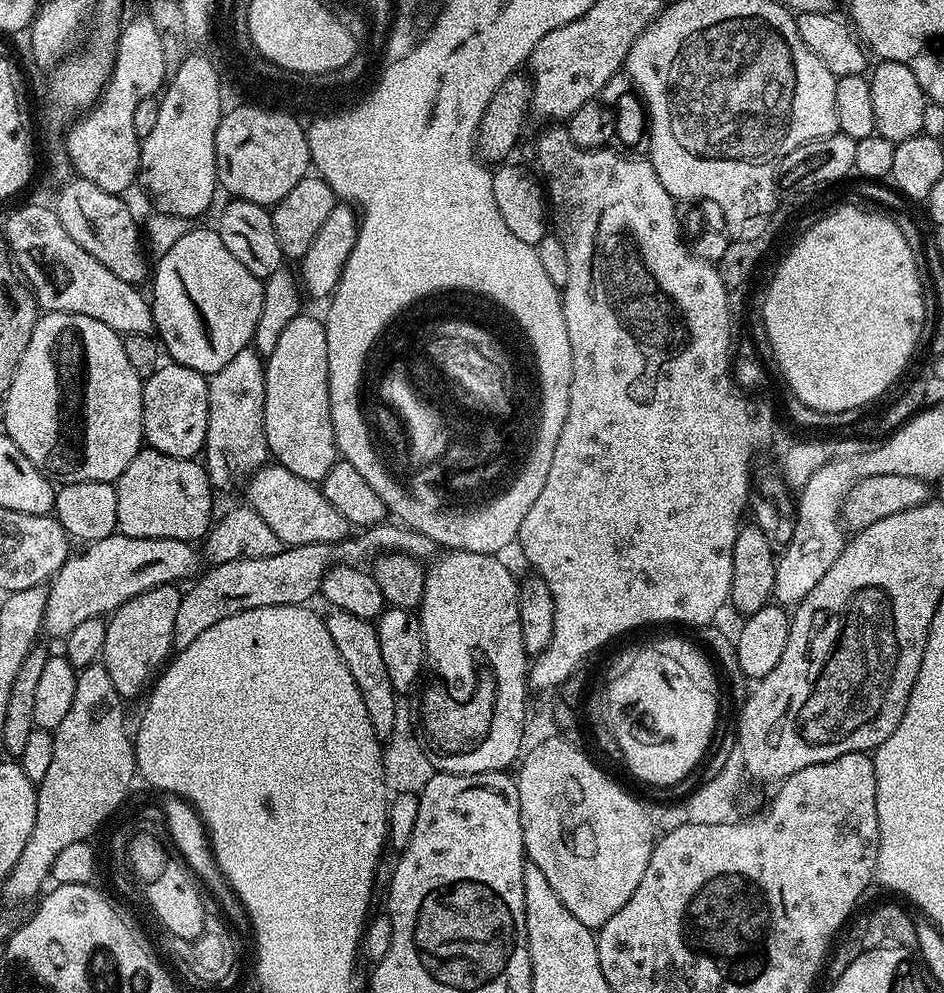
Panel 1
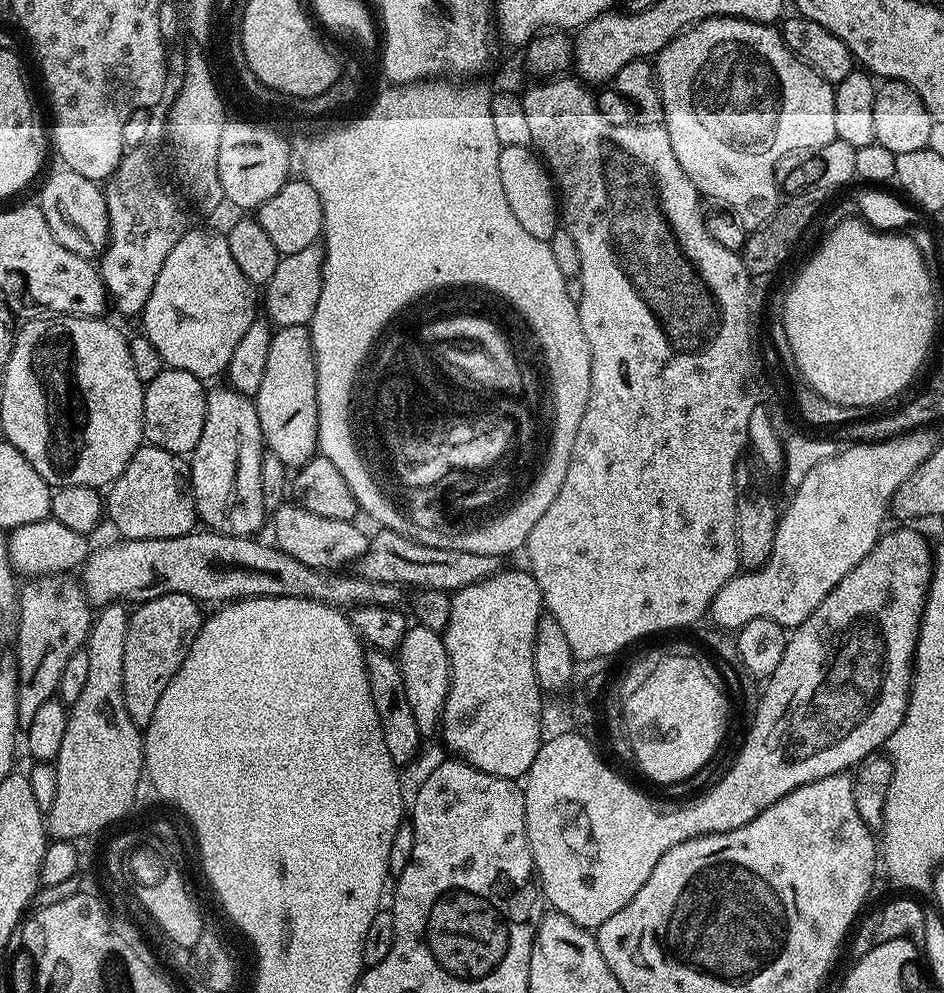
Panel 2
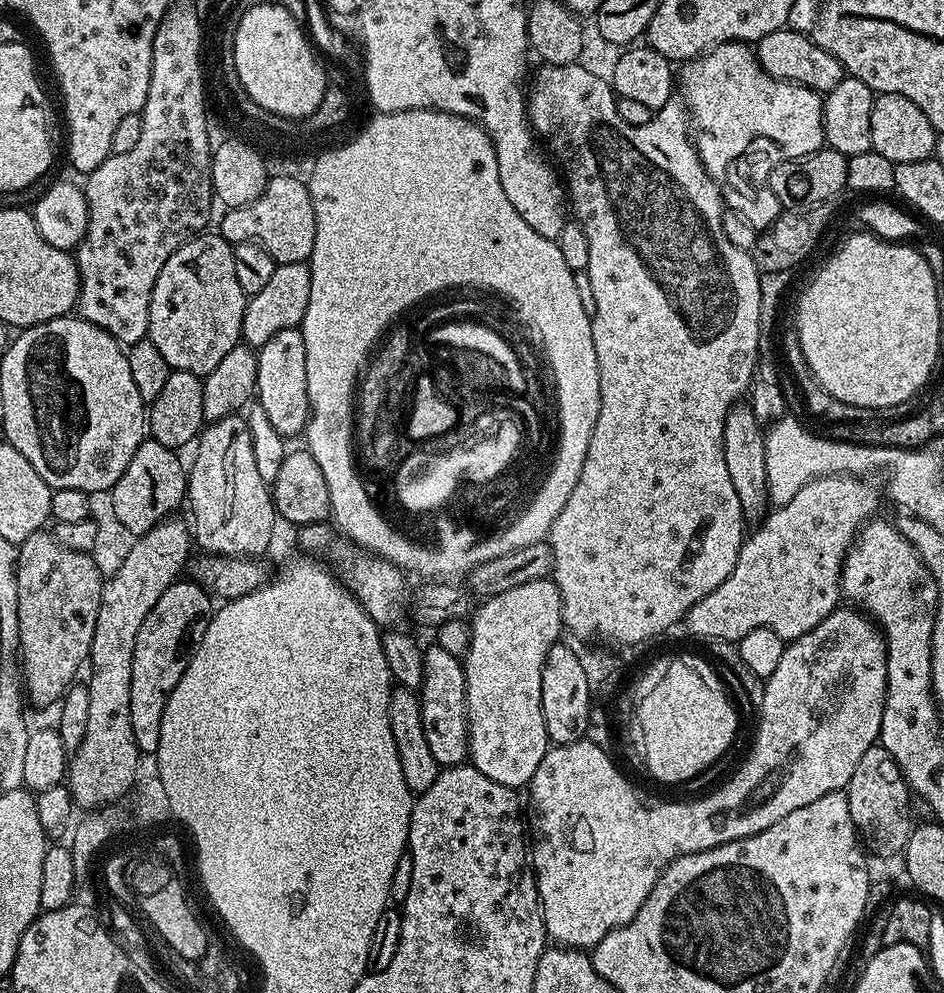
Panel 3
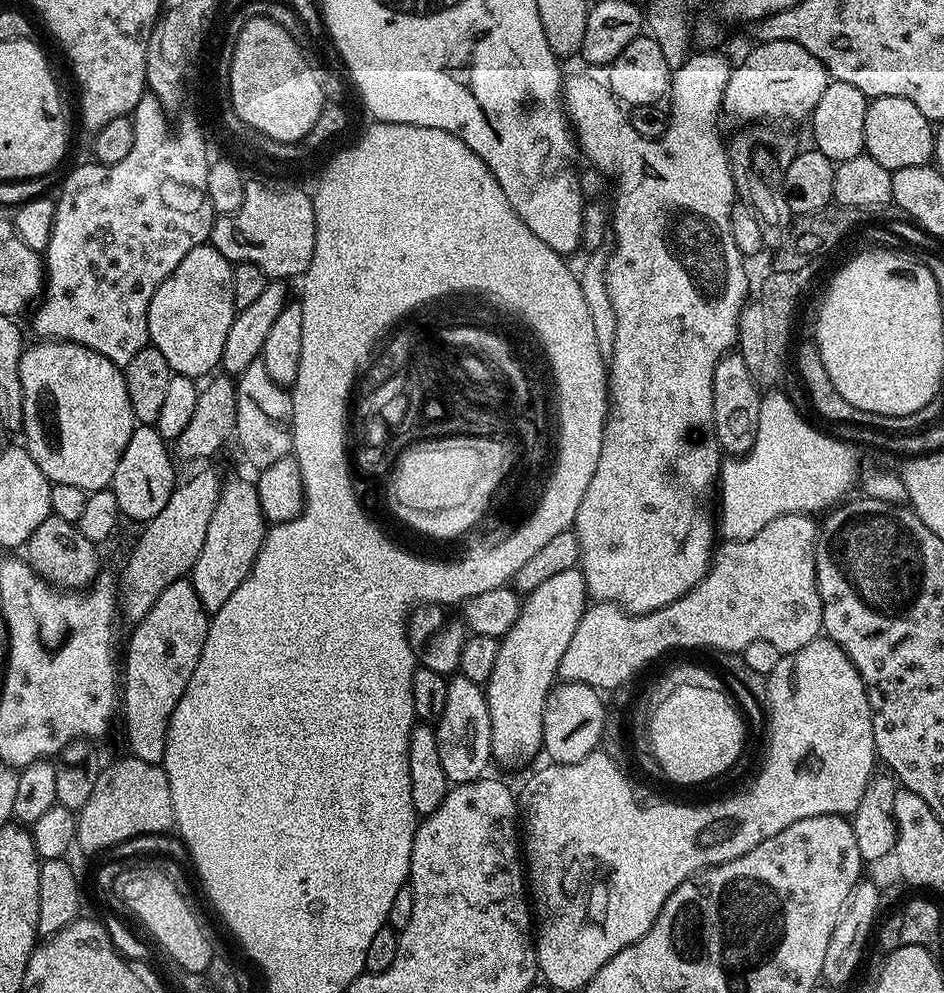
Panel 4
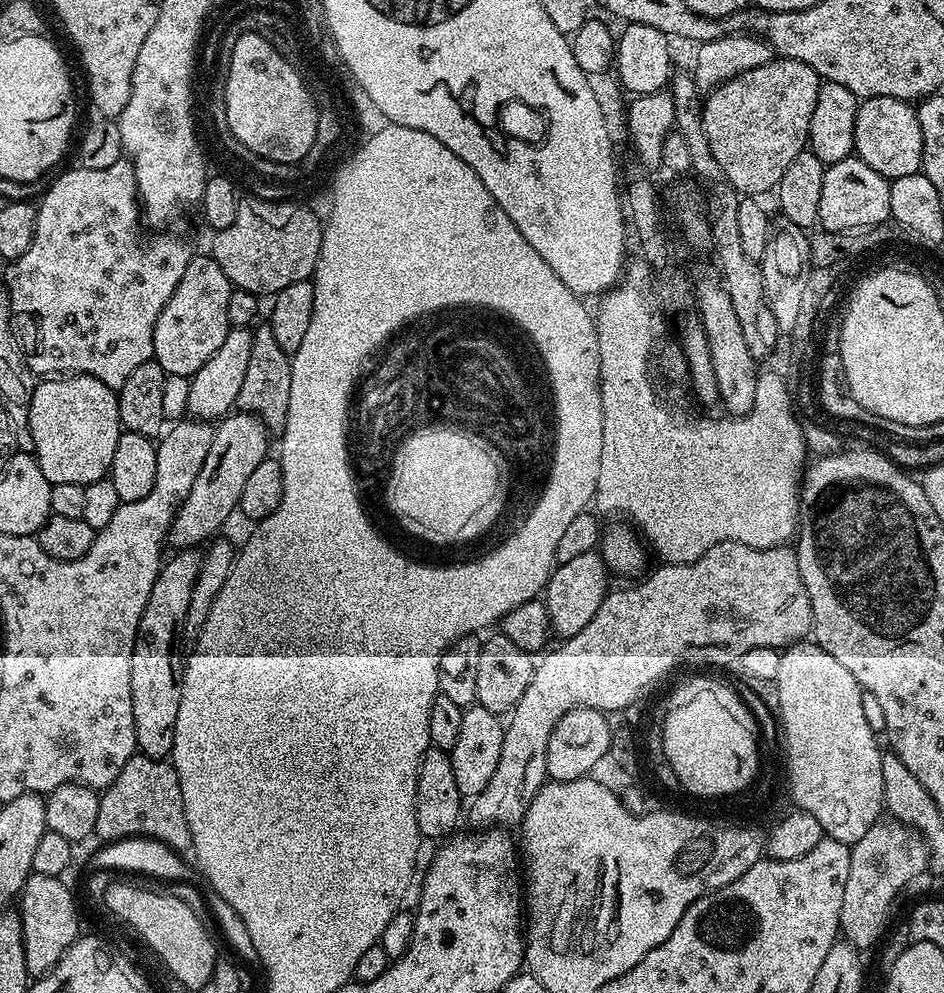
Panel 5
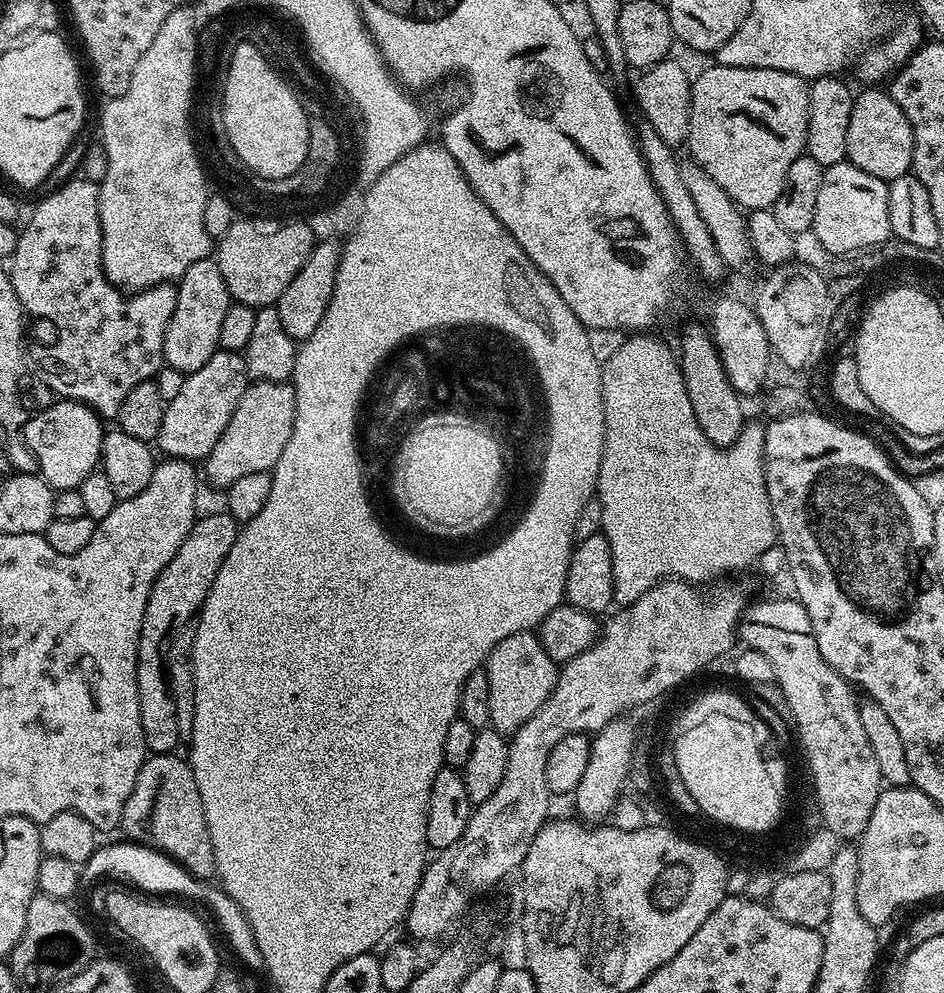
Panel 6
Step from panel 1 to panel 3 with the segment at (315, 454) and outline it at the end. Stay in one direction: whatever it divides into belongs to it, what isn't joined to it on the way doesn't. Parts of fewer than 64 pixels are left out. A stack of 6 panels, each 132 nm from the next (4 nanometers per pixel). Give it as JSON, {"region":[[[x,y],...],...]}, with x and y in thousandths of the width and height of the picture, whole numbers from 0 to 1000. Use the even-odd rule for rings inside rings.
{"region":[[[318,330],[294,332],[286,344],[282,344],[271,361],[271,398],[273,410],[280,414],[286,429],[297,439],[308,441],[323,434],[326,429],[328,412],[324,393],[324,344]]]}

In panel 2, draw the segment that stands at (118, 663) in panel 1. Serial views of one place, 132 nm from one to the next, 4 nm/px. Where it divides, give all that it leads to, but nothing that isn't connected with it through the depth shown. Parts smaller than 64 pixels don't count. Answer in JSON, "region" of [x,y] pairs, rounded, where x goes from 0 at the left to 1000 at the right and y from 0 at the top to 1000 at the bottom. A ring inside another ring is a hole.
{"region":[[[185,596],[145,607],[139,613],[133,634],[133,659],[129,659],[129,695],[131,710],[145,733],[156,733],[159,723],[163,723],[167,703],[172,703],[184,679],[189,679],[203,644],[212,637],[212,630],[218,623],[212,612],[203,600]]]}

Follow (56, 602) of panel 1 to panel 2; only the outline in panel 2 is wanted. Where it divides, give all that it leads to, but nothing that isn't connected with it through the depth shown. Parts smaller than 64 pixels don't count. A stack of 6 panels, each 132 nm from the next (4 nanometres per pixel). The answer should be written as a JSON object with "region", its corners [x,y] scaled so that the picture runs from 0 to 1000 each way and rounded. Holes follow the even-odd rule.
{"region":[[[212,535],[166,544],[127,542],[124,548],[114,548],[103,556],[101,553],[87,569],[87,591],[94,608],[151,606],[188,596],[203,600],[209,606],[249,606],[269,600],[323,600],[325,604],[336,604],[361,614],[382,612],[385,608],[406,612],[427,609],[429,593],[423,588],[387,584],[380,578],[363,580],[365,577],[360,574],[329,572],[287,547],[274,548],[271,542]]]}

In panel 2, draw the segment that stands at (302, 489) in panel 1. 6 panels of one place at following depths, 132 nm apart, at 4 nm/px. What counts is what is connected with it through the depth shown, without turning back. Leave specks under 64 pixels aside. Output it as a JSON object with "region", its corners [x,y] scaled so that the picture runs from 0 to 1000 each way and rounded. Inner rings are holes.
{"region":[[[302,506],[291,513],[286,520],[286,532],[292,539],[291,551],[298,552],[307,562],[316,562],[329,572],[360,574],[372,566],[380,565],[390,552],[391,537],[380,532],[380,527],[358,522],[341,522],[341,518],[333,518],[324,514],[316,506]]]}

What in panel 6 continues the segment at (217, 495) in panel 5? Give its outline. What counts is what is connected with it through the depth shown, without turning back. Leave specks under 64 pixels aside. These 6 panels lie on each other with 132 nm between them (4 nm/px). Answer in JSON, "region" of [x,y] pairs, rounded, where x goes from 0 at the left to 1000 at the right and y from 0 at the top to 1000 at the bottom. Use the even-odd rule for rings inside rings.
{"region":[[[285,383],[264,386],[239,433],[235,433],[235,441],[231,441],[227,453],[222,453],[219,463],[215,464],[215,478],[217,475],[233,493],[239,493],[260,477],[287,475],[294,461],[299,461],[303,445],[307,445],[313,420],[314,392],[308,386]]]}

